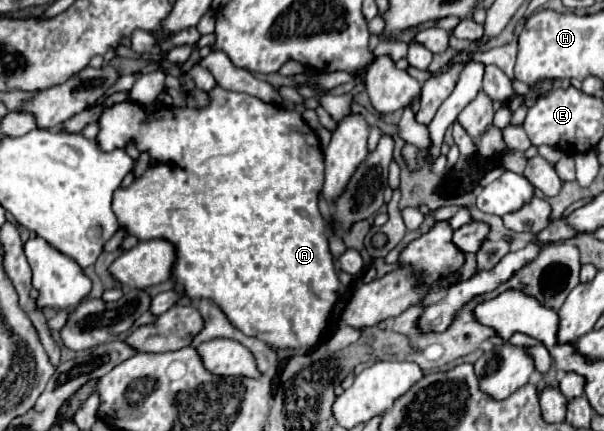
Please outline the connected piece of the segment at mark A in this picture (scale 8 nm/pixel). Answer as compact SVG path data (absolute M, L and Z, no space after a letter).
M213 88L211 92L211 104L203 110L189 110L189 108L159 108L153 112L151 120L147 118L145 110L139 106L139 104L133 104L133 102L123 102L123 104L117 104L109 110L105 110L99 118L99 134L97 134L97 140L99 140L99 146L103 150L113 150L113 148L123 148L129 140L135 140L137 148L143 152L151 152L151 158L157 158L161 162L167 162L167 160L173 160L177 162L181 168L187 170L187 178L185 182L179 182L177 176L171 172L169 166L155 166L155 168L149 168L141 178L137 178L127 190L119 188L113 196L113 212L117 214L117 220L121 226L127 228L129 234L137 236L139 240L151 240L151 238L165 238L169 242L175 244L175 250L177 250L177 262L175 262L175 268L173 268L173 278L185 288L185 294L191 298L191 300L199 300L199 298L211 298L221 310L223 314L229 318L229 322L239 328L243 334L247 336L255 336L263 342L267 342L269 346L273 348L283 348L283 350L309 350L313 346L317 346L317 342L321 340L323 332L327 330L327 324L329 324L329 316L331 316L331 310L333 306L337 304L339 300L339 276L337 276L337 270L335 270L335 262L333 262L333 254L329 250L329 240L325 236L325 224L323 224L323 218L319 214L319 208L317 208L317 194L323 186L323 152L319 150L319 140L315 136L315 132L303 122L301 118L301 112L303 112L303 106L297 106L297 110L289 112L285 108L279 108L279 106L271 106L271 104L263 104L259 98L253 98L249 94L241 94L241 92L229 92L229 90L223 90L223 88Z

